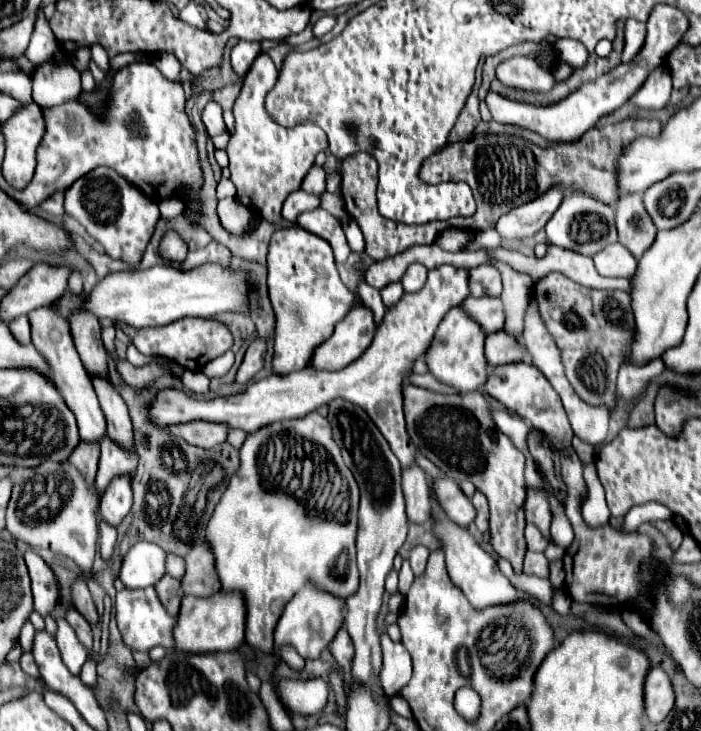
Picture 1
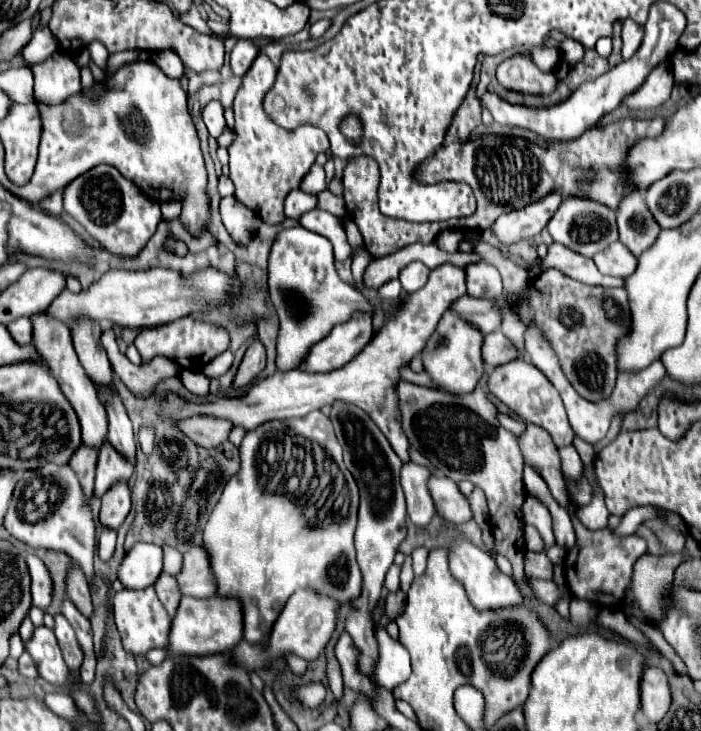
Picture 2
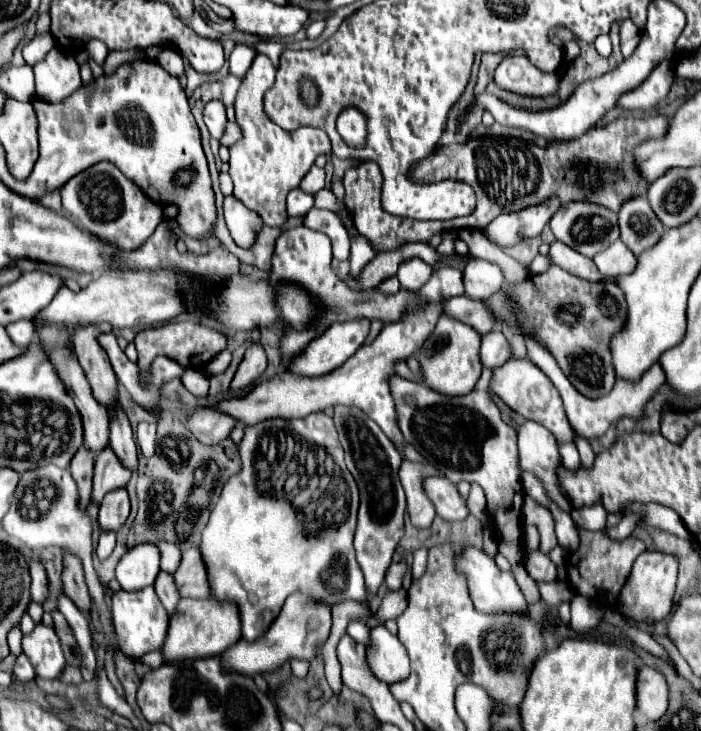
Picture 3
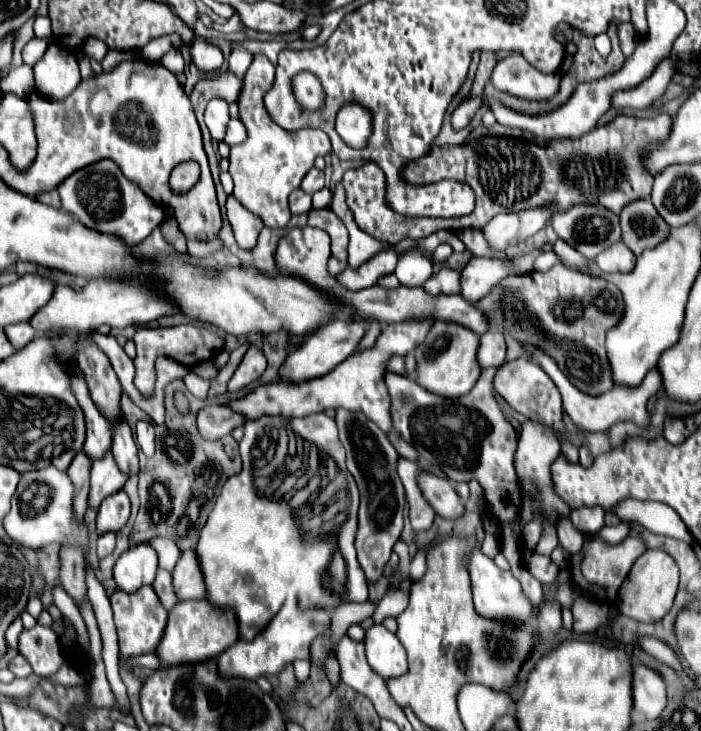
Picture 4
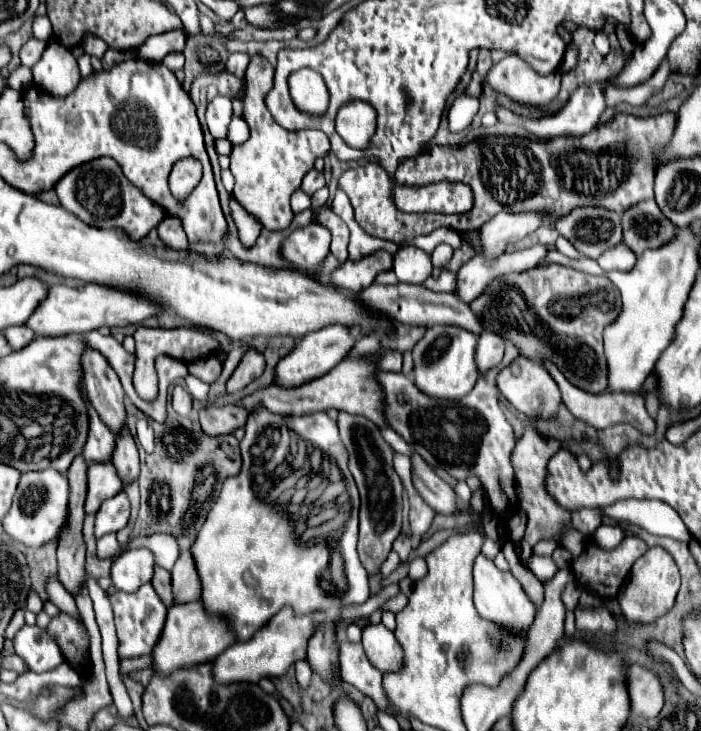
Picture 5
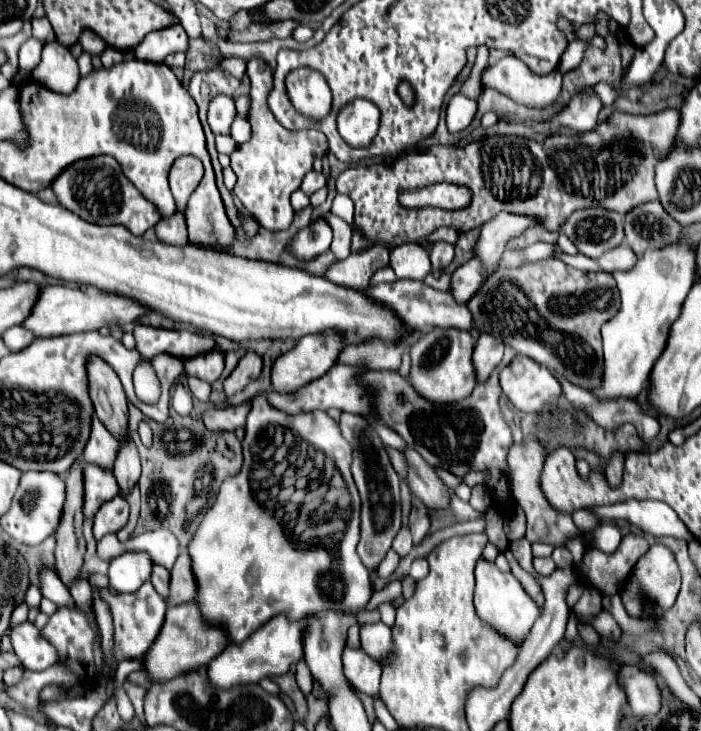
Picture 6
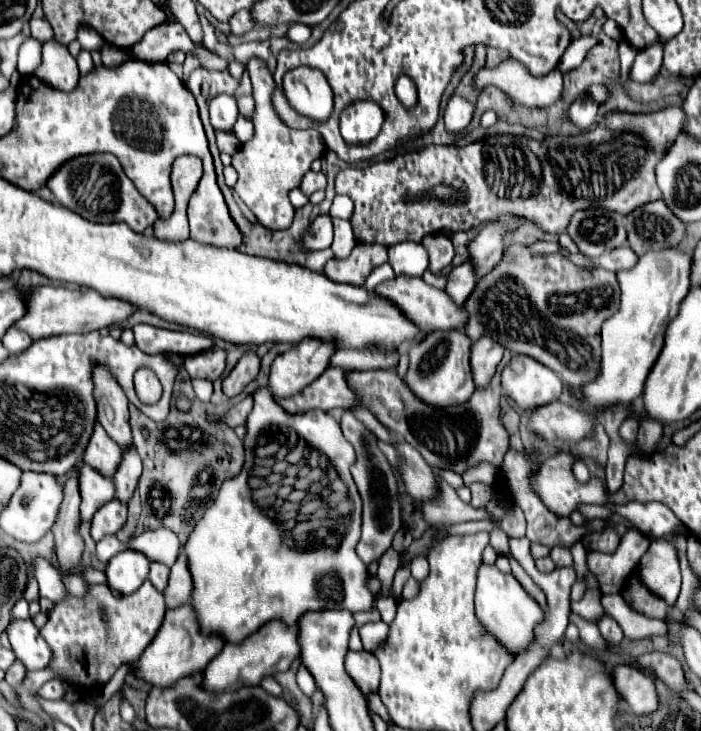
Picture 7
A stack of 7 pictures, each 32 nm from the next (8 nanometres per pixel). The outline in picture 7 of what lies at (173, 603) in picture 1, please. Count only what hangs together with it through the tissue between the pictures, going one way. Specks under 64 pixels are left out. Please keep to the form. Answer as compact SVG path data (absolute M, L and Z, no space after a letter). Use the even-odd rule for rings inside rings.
M152 562L152 566L150 566L150 582L154 584L154 588L158 592L164 592L164 588L168 586L168 574L170 574L170 568L166 568L164 564Z

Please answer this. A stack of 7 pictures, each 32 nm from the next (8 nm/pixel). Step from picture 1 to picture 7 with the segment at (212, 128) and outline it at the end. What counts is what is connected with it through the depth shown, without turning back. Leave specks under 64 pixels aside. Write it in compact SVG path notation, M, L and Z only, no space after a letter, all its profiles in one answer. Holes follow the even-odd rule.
M220 94L210 102L210 124L218 132L230 132L234 122L238 118L238 106L236 100L228 94Z

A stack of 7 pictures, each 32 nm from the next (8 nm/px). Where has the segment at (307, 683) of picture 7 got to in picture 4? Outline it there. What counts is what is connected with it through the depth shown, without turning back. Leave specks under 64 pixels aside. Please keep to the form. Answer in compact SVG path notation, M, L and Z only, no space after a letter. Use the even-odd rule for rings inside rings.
M296 660L296 662L292 662L292 666L294 666L296 680L298 680L298 682L306 682L306 680L308 680L308 674L310 674L310 662Z

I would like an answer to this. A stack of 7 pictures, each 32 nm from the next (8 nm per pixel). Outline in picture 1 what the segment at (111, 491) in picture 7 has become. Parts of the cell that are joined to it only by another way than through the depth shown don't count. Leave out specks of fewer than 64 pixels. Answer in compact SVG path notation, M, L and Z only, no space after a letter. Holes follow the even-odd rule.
M104 436L100 440L100 444L102 444L102 456L100 456L100 468L98 468L98 476L96 476L96 486L100 490L104 490L114 476L136 472L138 452L136 450L124 450L108 436Z

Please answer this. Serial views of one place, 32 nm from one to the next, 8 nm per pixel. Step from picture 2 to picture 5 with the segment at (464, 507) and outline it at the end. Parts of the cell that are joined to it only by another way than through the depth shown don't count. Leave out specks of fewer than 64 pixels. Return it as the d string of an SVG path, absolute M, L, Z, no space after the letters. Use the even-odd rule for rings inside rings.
M414 454L410 460L414 464L414 486L424 498L424 502L438 514L446 514L446 516L458 514L460 508L454 488L442 478L438 478L434 470L428 464L424 464L424 460L418 454Z

